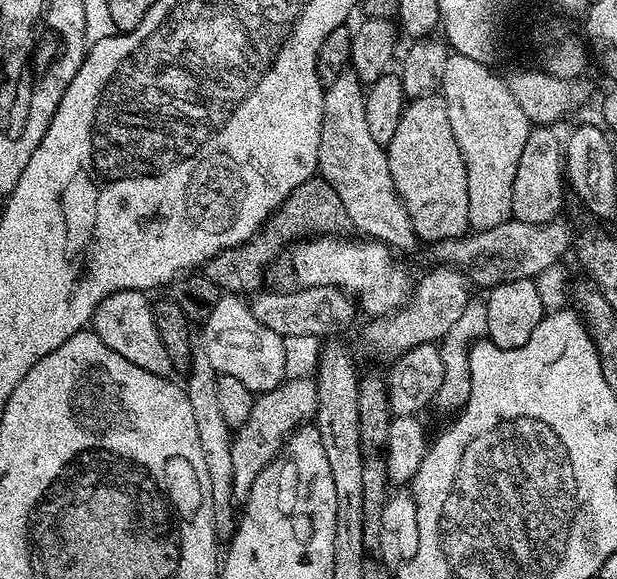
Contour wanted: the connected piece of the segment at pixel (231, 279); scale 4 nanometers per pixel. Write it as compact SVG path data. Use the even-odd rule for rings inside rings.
M314 175L307 179L307 183L299 183L299 187L287 195L285 202L265 220L256 235L247 239L247 243L219 251L219 255L211 258L203 266L203 274L226 294L253 295L262 288L261 280L264 279L269 264L298 239L341 235L349 228L349 219L343 211L343 203L339 203L339 195L335 195L335 187L331 187L331 183L324 181L320 175Z

